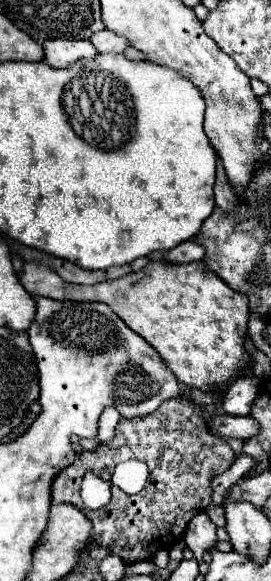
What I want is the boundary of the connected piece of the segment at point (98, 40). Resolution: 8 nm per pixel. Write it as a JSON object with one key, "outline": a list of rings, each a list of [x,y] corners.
{"outline":[[[108,29],[94,33],[90,37],[90,41],[98,49],[98,53],[122,53],[126,47],[130,47],[130,41],[126,37],[116,35],[116,33],[108,31]]]}

